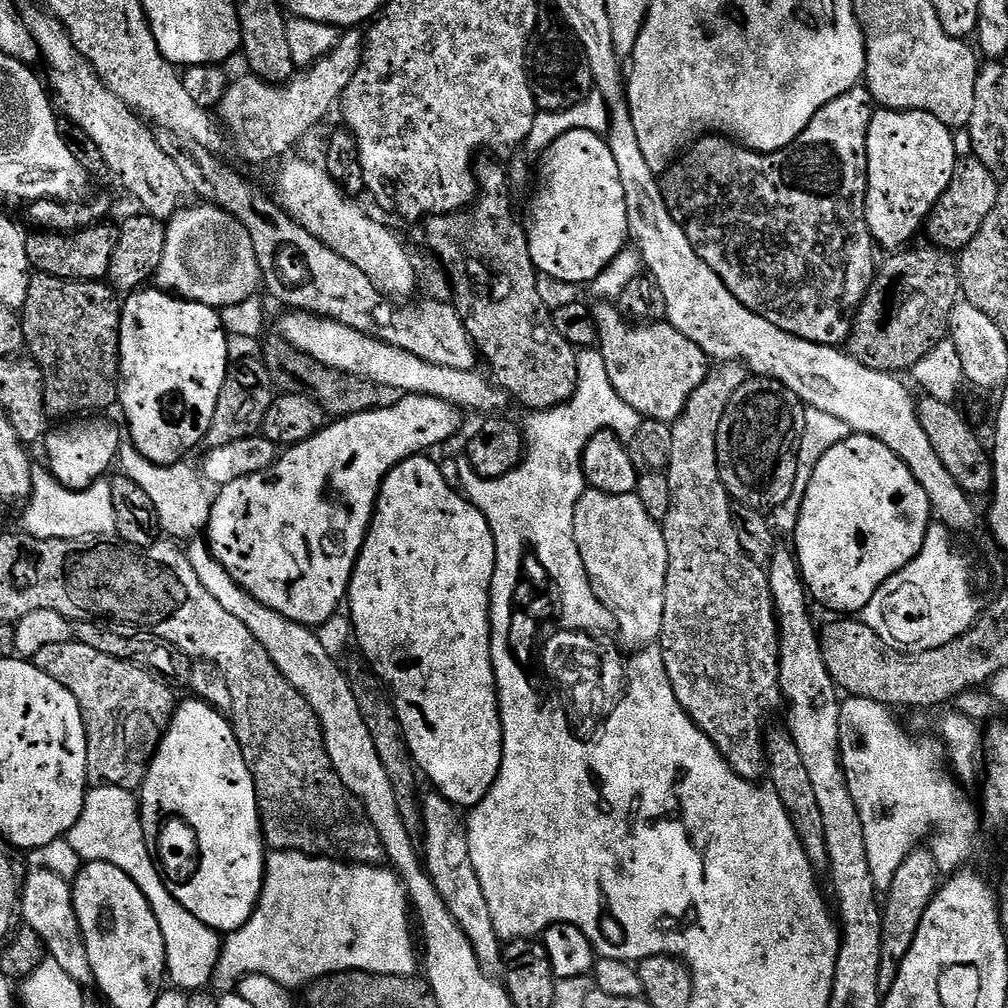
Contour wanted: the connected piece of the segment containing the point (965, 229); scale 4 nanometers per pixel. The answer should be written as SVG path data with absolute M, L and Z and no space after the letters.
M974 158L961 159L956 166L956 173L942 198L932 207L926 221L926 233L933 245L952 254L959 253L982 230L982 222L990 218L996 199L1000 193L1000 184L988 170Z

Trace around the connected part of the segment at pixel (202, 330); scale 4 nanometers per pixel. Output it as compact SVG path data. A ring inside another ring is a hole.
M155 286L131 293L123 301L120 310L120 394L118 408L124 411L124 416L128 419L128 432L132 435L129 436L131 444L152 463L160 465L181 463L187 457L184 456L187 452L194 451L199 444L203 445L208 439L210 422L214 422L214 406L218 406L218 394L222 394L222 382L226 382L230 363L228 359L229 333L224 332L224 324L220 321L220 316L221 313L217 309L193 300L182 300L170 292L161 292Z

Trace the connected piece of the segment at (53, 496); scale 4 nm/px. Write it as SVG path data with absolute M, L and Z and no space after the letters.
M48 470L37 471L26 507L23 531L40 540L104 538L116 530L112 485L108 482L97 482L84 491L74 492L60 484Z

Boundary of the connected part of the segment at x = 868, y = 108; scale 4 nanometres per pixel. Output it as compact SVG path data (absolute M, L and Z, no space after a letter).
M857 86L846 94L834 98L834 102L826 102L826 106L822 106L822 110L818 110L818 114L810 118L810 126L806 126L806 130L798 134L796 141L776 152L753 152L751 148L745 148L744 145L736 143L729 137L708 134L697 139L696 143L691 145L683 155L673 160L672 165L659 177L662 198L666 198L666 206L674 222L682 226L698 258L702 258L702 262L706 262L706 266L710 266L710 270L714 270L714 274L722 278L726 290L730 290L730 294L734 294L734 298L738 298L742 306L754 310L754 314L766 318L766 322L774 322L778 330L786 330L798 339L805 339L806 342L843 345L851 334L853 321L850 317L863 302L864 295L867 294L872 279L877 273L878 257L876 258L872 253L874 241L866 222L866 194L868 193L866 138L870 130L873 111L874 101L867 87Z

